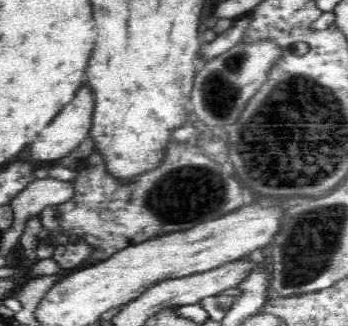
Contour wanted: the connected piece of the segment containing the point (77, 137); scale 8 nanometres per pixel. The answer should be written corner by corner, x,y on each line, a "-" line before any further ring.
83,85
75,99
65,105
65,109
59,113
59,117
53,119
53,123
49,123
49,127
45,127
45,131
41,131
41,135
31,143
29,147
29,157
35,161
41,161
39,165
56,164
58,160
71,153
77,145
83,143
83,139
89,137
89,129
91,129
91,117
93,117
93,107
95,107
95,95
89,89
89,85

